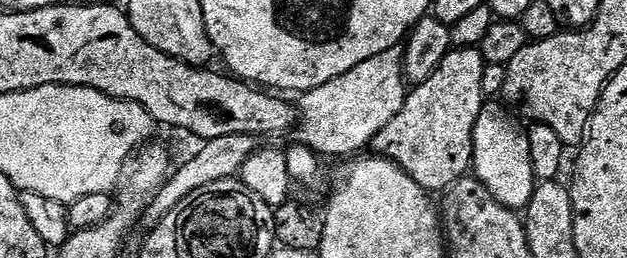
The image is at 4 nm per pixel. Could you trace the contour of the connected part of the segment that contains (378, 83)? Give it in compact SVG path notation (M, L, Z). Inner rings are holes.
M398 47L388 49L376 57L368 57L368 61L356 65L356 69L348 69L348 73L301 96L302 104L299 102L296 107L299 114L297 142L310 148L319 157L357 156L365 152L362 150L365 147L367 150L373 144L376 133L380 133L380 129L384 129L384 125L388 125L388 121L392 121L392 117L404 109L407 94L404 55Z

